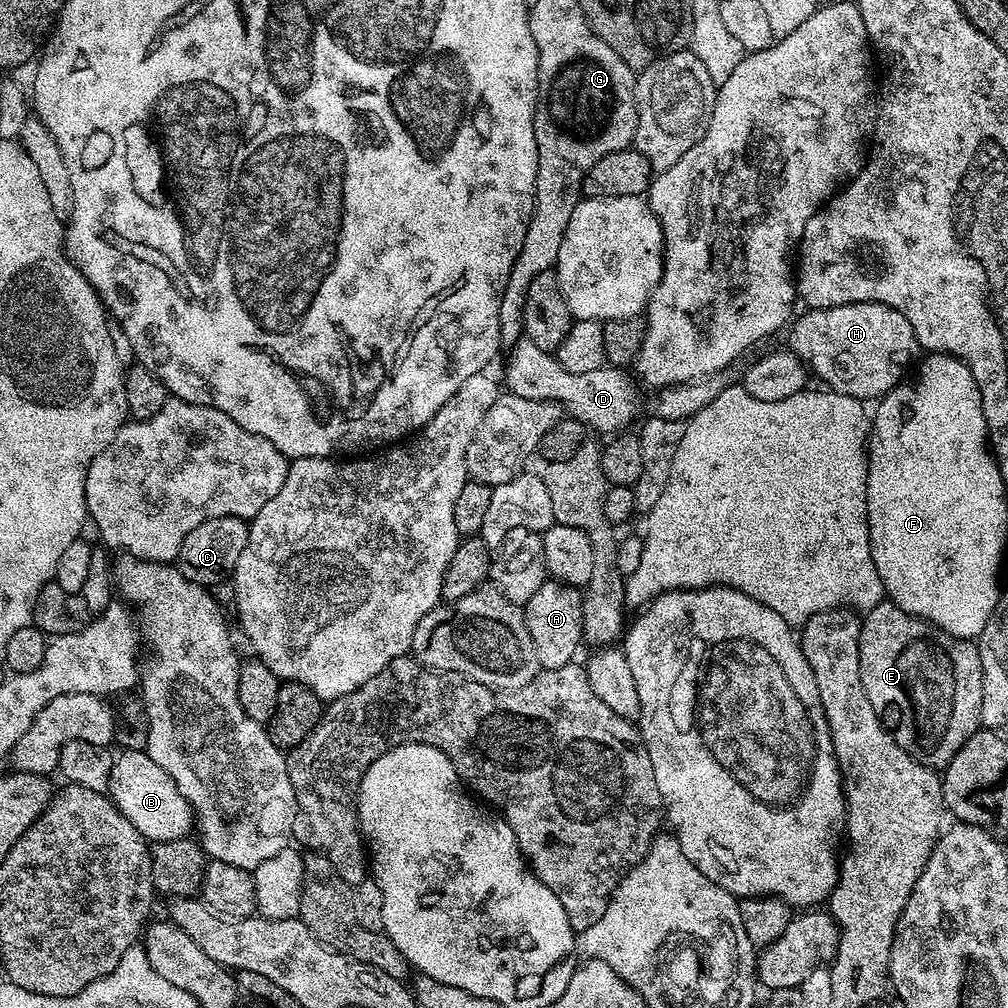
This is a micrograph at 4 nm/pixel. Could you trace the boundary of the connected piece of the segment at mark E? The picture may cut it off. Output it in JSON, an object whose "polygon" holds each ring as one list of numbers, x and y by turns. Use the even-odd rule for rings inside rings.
{"polygon":[[884,599,878,606,874,606,868,612,863,613,860,622,860,637,858,638,858,658,862,670,862,690,866,690,866,698,870,698,870,706,874,706,874,714,884,724,884,729,910,754,919,764,925,764,927,768,942,770,958,754,960,747,981,727,980,715,982,714,982,658,980,649,972,640,963,640,957,636,951,636,943,632,938,626,931,624,929,620,918,618,906,610,902,610,892,600]]}

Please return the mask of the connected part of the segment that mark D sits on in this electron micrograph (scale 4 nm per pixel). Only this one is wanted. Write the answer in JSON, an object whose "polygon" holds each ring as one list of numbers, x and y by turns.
{"polygon":[[521,338,510,350,508,369,504,376,508,379,507,391,518,398,534,398,558,402,573,420,581,420,589,429,616,434,636,416,640,408,640,396,636,393,637,381,627,376,620,366,605,366,590,370,586,374,574,374,557,362,555,355]]}

